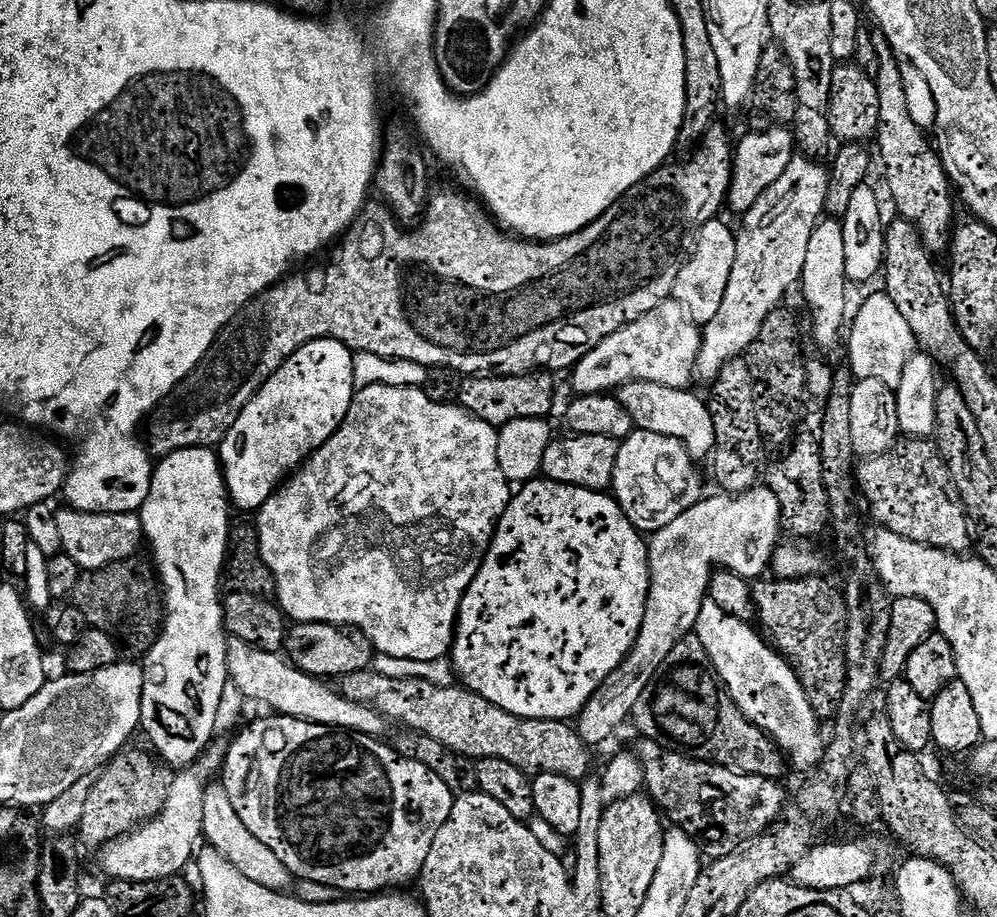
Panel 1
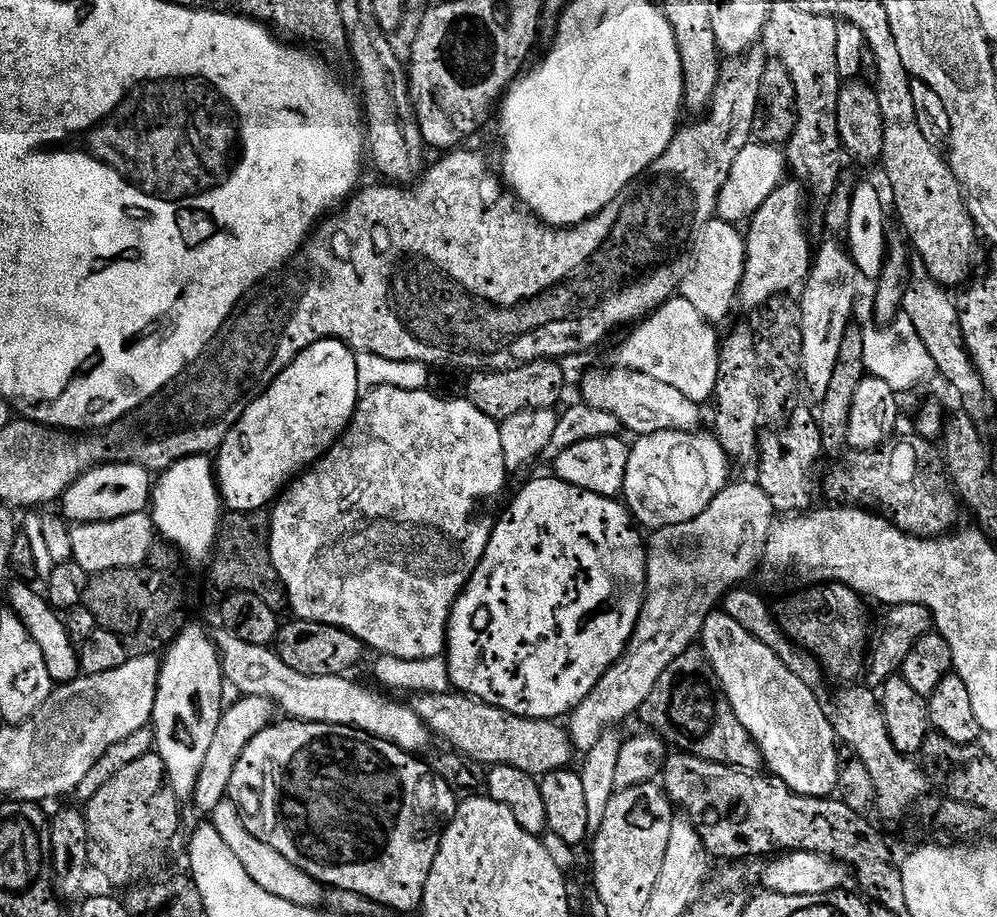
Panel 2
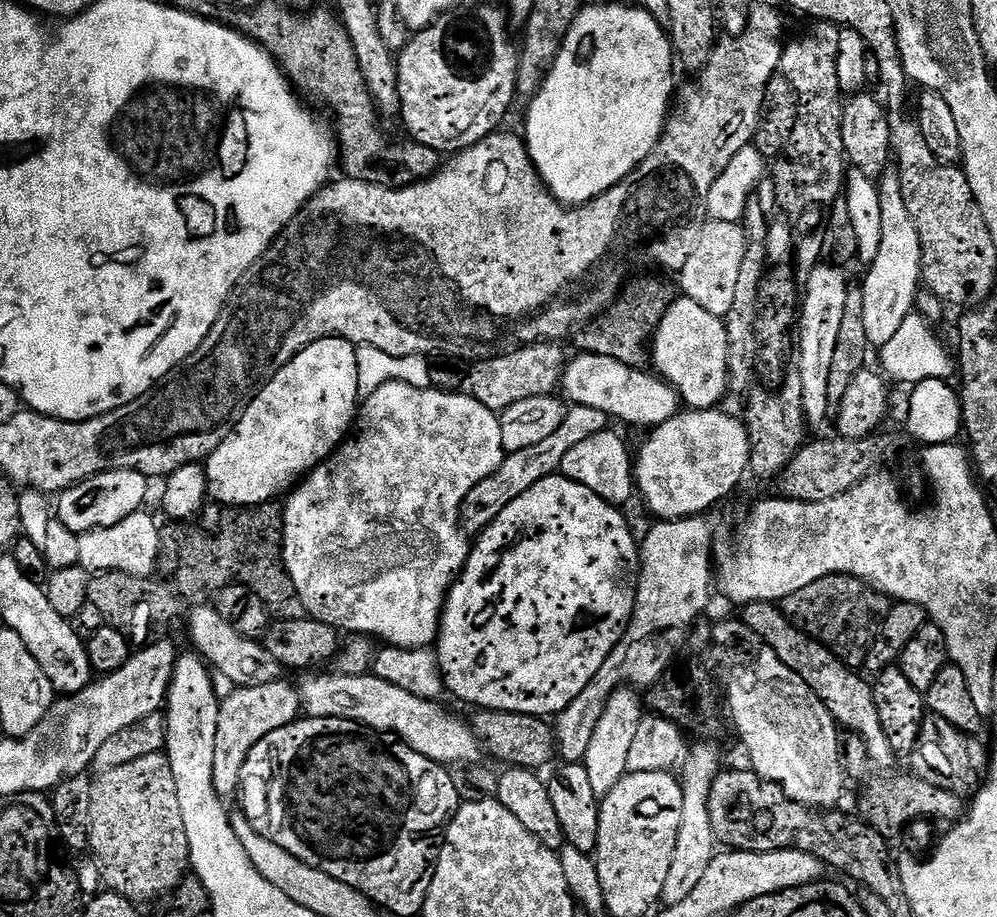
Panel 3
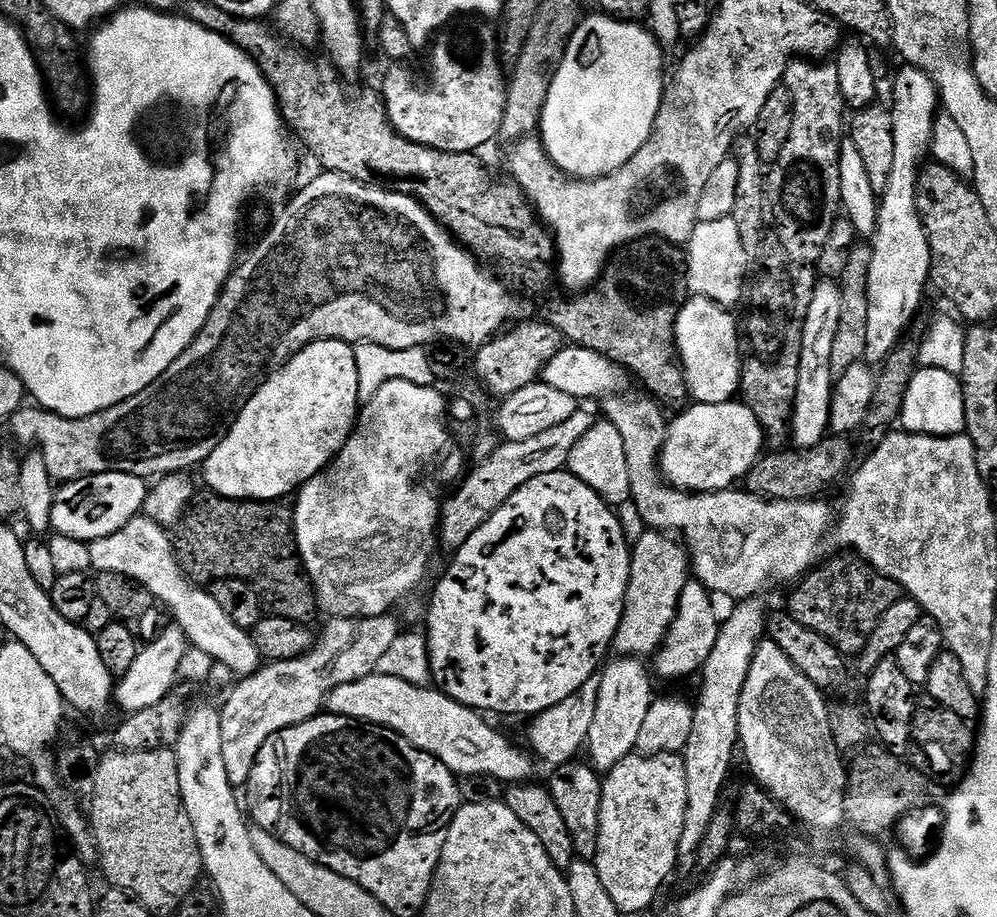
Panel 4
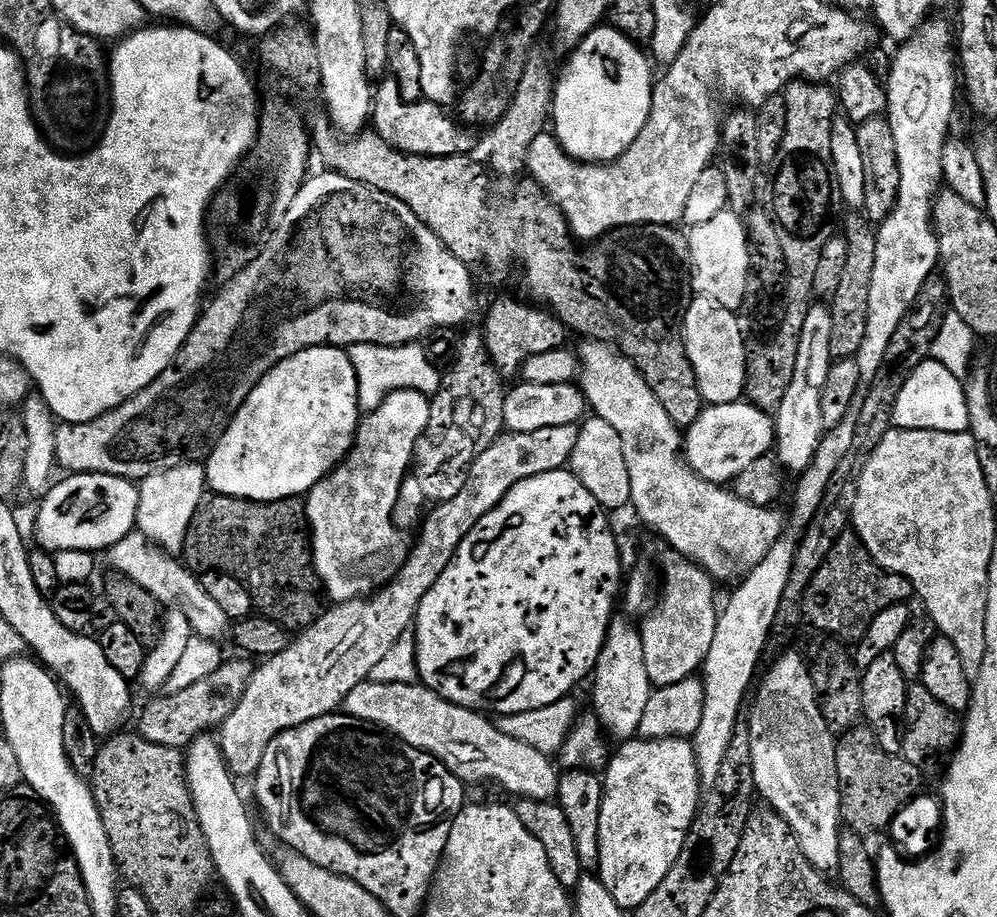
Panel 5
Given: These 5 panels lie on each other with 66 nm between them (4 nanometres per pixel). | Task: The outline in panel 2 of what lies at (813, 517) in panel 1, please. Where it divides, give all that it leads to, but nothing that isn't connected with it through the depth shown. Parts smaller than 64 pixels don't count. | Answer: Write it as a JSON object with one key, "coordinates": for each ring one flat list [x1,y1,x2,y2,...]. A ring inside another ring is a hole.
{"coordinates":[[809,430,809,432,784,432,781,436,764,436,761,435,758,440,758,465,760,469,757,470,755,479,758,481,759,486,765,491,765,494,769,496,769,500,772,503,773,509,776,509,782,514,800,514,805,510,813,507,814,501,812,501,812,471,816,468,816,463,819,462,820,456,824,452,824,447,820,441,820,434,815,430]]}

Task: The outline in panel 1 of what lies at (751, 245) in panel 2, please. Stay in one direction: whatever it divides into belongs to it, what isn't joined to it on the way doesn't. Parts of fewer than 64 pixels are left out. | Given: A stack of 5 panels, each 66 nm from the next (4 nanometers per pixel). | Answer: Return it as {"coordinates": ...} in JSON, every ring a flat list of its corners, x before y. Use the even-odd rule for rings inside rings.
{"coordinates":[[803,154,793,155,790,166,786,166,786,174,750,206,750,210,743,213,744,225,736,232,736,257,734,270,730,270,730,282,726,282,726,294,722,298,722,306,718,306,718,314,710,318,710,322,703,325,700,337,700,353,696,359,695,375,707,382,715,382,722,366,726,362,743,357,748,348,758,338,766,318,774,309,781,307,784,295,792,287,801,283,806,266,806,249,810,246,810,234,814,234,816,225,825,215,824,203,828,189,828,168,813,162]]}

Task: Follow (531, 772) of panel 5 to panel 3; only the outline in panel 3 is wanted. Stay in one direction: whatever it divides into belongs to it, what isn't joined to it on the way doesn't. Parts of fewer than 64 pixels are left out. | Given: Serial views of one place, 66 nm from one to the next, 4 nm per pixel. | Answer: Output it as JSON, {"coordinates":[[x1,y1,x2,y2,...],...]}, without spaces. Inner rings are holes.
{"coordinates":[[371,674,335,675,316,676,299,685,302,708,308,716,357,720,365,728,375,728,381,734,395,734,435,764,474,764,481,759,482,745,475,732,465,721,463,724,458,717,451,716,443,708,443,703,418,698,410,694,410,690,392,686,390,682]]}

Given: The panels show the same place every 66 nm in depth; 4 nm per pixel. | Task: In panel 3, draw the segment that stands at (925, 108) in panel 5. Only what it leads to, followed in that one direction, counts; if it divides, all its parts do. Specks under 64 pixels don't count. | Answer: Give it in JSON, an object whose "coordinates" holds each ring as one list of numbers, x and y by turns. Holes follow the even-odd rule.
{"coordinates":[[888,174,879,181,882,202,882,246,878,246,878,258,867,265,862,287,862,322,866,326,869,345,883,346,894,338,902,322,913,315,916,298,922,288,922,250,920,235,906,210,906,202,900,193,900,178]]}

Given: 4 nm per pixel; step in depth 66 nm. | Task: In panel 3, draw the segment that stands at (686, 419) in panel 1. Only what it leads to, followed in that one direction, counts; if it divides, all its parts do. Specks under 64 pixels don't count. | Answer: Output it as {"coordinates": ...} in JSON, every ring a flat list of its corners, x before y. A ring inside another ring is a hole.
{"coordinates":[[576,354,567,361,562,375,562,392,573,405,590,406,602,410,613,421,625,420,628,424,655,426,666,422,681,411,682,401,667,380,651,371,639,372,639,367,623,364,614,358]]}

